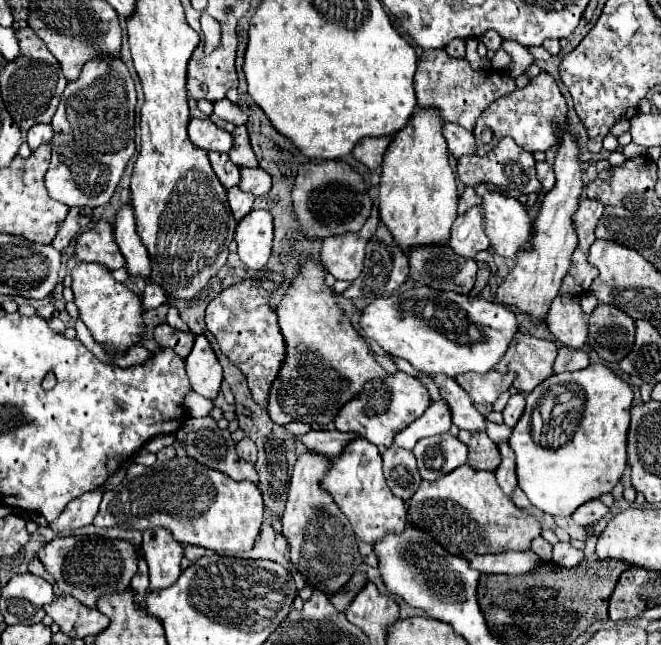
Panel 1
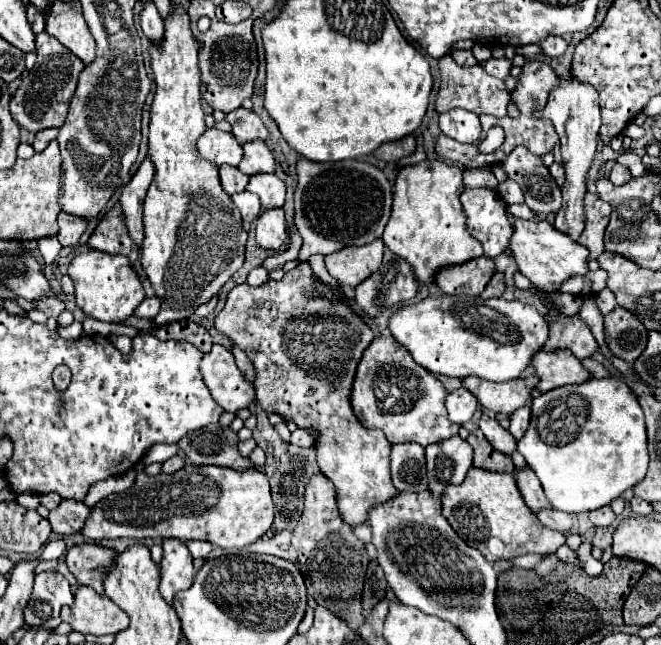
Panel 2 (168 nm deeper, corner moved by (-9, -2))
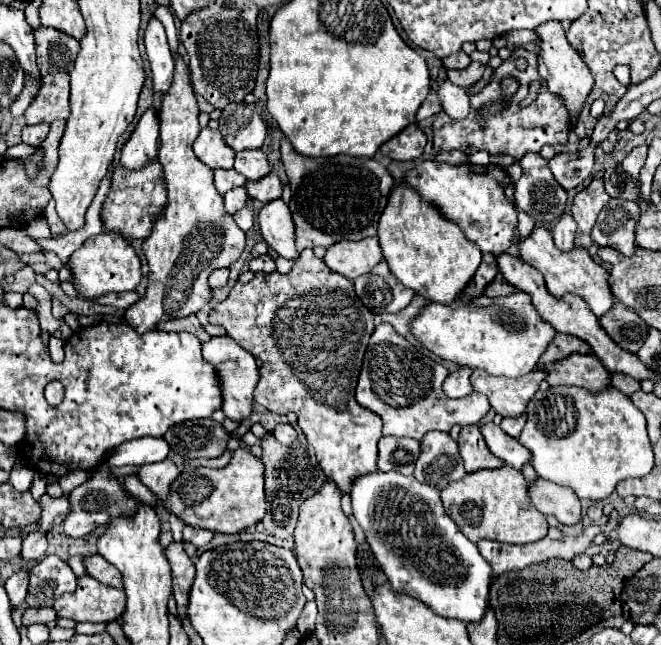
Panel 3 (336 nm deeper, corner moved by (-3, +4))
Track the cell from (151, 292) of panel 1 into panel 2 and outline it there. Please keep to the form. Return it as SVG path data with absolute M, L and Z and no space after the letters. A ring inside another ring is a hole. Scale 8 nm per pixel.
M150 297L150 299L144 299L142 305L138 305L136 309L136 317L156 317L160 311L160 299L158 297Z

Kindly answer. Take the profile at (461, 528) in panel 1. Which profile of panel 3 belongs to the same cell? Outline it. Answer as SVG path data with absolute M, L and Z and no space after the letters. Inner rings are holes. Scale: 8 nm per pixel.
M508 465L500 469L484 469L468 473L460 481L448 483L440 493L446 513L456 521L460 531L470 539L494 539L502 543L534 543L546 537L548 521L532 505L528 497L528 481L522 471L516 471Z

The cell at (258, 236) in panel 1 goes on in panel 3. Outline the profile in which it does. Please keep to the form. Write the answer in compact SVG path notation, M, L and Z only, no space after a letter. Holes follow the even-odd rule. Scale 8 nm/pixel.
M276 199L264 205L258 213L258 223L264 235L264 241L282 257L298 259L294 247L294 221L288 205L282 199Z

